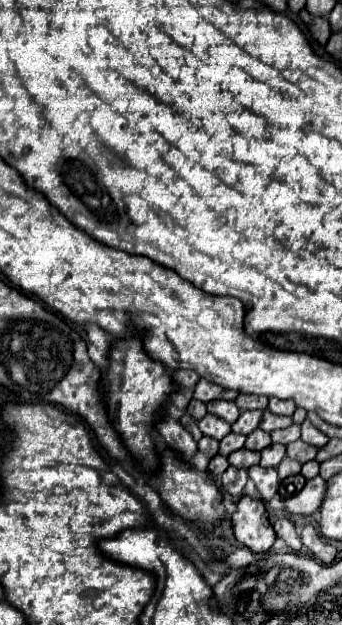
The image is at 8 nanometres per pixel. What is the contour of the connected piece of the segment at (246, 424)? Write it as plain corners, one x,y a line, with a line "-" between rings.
246,411
238,417
238,421
232,425
232,431
234,433
242,433
242,435
250,435
258,423
260,423
260,417
262,417
262,411

